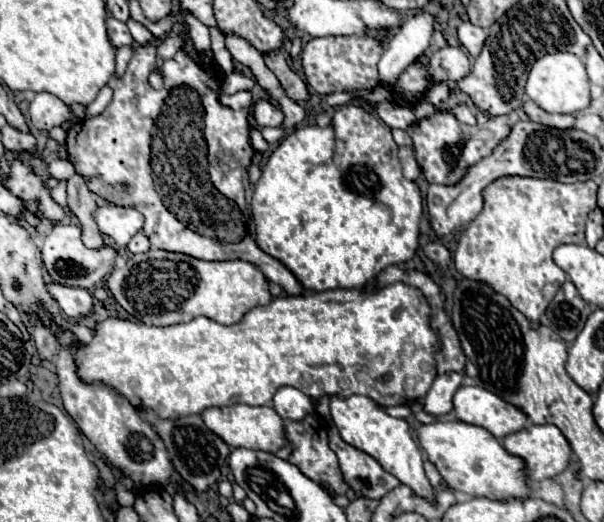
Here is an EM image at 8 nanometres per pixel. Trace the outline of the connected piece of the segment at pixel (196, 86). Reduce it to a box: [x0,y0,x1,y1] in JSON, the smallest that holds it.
[65,46,305,296]

